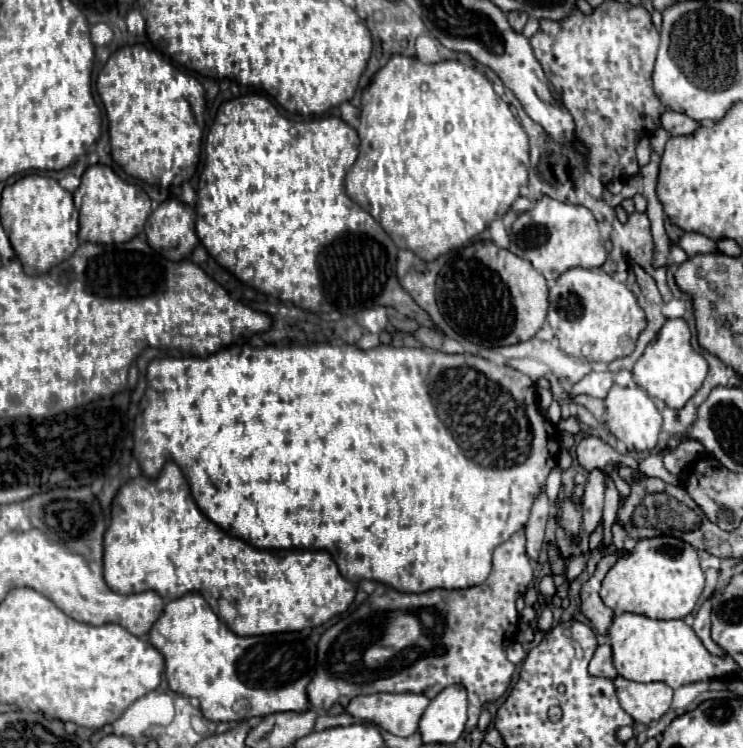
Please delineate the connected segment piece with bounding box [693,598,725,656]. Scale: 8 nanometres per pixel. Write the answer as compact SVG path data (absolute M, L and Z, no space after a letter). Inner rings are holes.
M713 598L705 600L705 604L699 608L699 614L695 616L695 624L693 624L693 630L695 634L701 638L703 646L711 652L711 654L717 654L717 656L723 656L725 652L711 640L711 606L713 606Z

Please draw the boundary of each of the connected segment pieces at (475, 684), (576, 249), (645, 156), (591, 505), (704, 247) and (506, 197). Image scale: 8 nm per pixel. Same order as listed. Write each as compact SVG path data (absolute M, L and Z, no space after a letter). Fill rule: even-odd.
M519 530L507 542L497 546L493 572L483 584L475 588L435 588L421 594L403 594L377 584L375 592L357 610L343 616L321 636L317 644L319 660L315 666L315 680L311 680L311 684L307 686L311 706L329 710L335 704L347 706L349 700L353 700L355 696L379 692L413 692L433 698L445 688L445 684L461 684L469 694L469 720L465 732L471 732L477 726L483 706L487 702L499 700L507 692L515 674L515 666L507 660L505 640L509 640L509 632L517 632L519 614L515 608L515 600L525 594L529 584L533 582L533 568L527 558L525 544L525 530Z
M549 196L537 200L529 212L523 212L513 222L509 250L519 258L527 258L549 282L557 280L565 270L575 266L599 268L607 258L595 216L585 206L559 202Z
M643 138L643 140L637 144L637 160L639 160L639 166L641 166L641 168L649 162L649 154L651 154L649 138Z
M599 470L589 472L585 498L583 498L583 532L591 534L601 524L603 516L603 492L605 492L605 474Z
M685 232L679 238L677 246L681 246L687 252L687 256L695 256L699 252L705 254L705 252L715 252L717 250L715 242L711 238L707 238L707 236L703 236L703 234L699 234L699 232Z
M395 54L385 66L385 70L379 70L373 78L373 82L367 86L367 90L361 96L360 105L360 126L357 129L361 146L357 162L351 166L351 170L345 176L345 188L347 196L357 202L363 210L367 210L389 234L389 238L395 242L397 248L407 248L413 254L417 254L421 260L435 260L441 256L441 252L449 252L453 248L465 246L471 240L471 220L475 220L475 236L481 234L487 224L499 216L503 216L510 209L511 205L519 198L521 186L527 184L527 166L529 166L529 138L523 130L523 126L513 116L509 104L495 94L491 82L479 74L473 66L463 66L453 60L443 60L437 64L423 64L411 56Z

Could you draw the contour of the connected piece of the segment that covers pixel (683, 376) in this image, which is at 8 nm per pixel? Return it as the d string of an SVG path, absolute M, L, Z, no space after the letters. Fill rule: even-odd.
M681 318L667 320L663 324L657 338L647 344L643 356L637 360L633 368L635 384L643 388L651 398L663 400L669 408L683 408L687 400L701 388L705 376L707 362L701 354L697 354L691 348L691 330Z

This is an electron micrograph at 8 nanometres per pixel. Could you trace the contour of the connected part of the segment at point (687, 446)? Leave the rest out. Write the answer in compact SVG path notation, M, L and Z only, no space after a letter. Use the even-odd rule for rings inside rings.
M685 440L681 442L675 450L667 452L663 462L665 462L665 468L671 472L671 474L681 474L689 464L693 464L695 460L699 460L699 456L705 454L705 448L695 442L695 440Z

